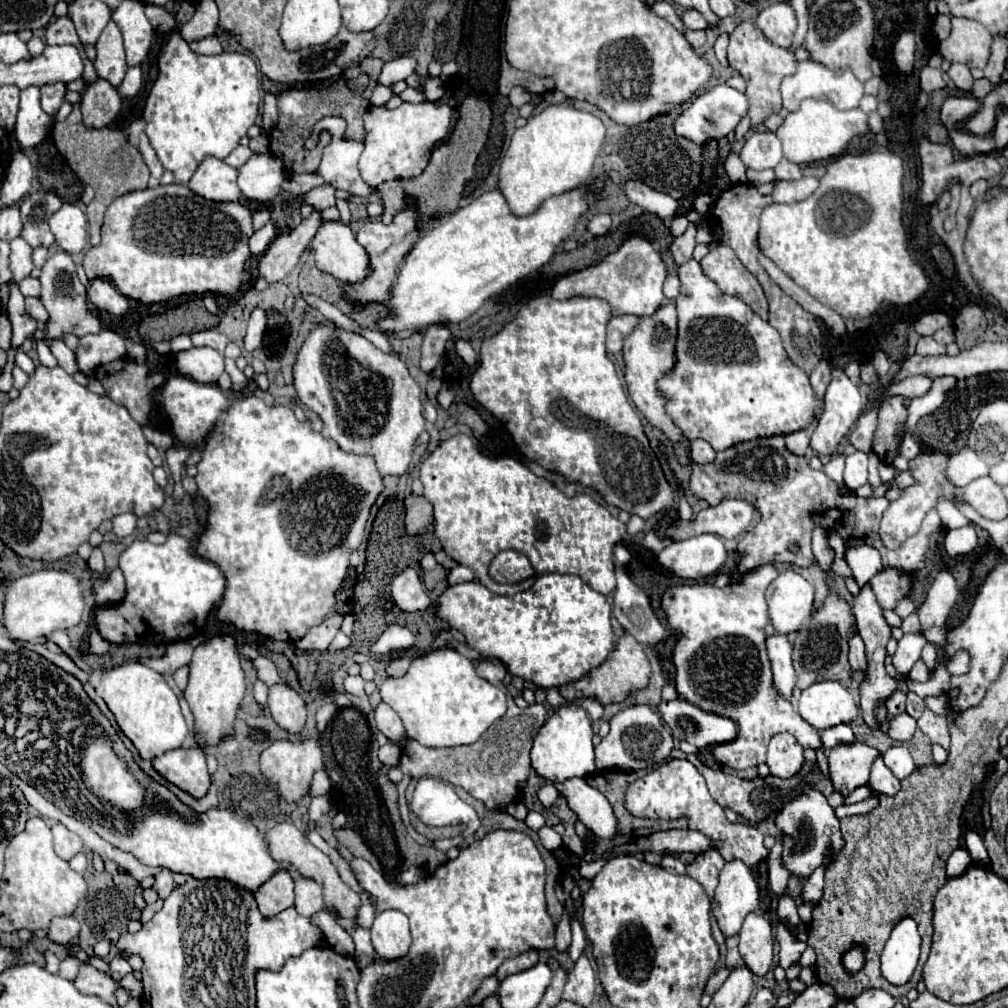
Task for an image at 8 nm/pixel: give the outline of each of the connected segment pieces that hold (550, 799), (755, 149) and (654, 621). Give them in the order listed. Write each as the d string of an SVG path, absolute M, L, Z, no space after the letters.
M545 783L545 785L537 791L537 795L539 795L539 799L541 799L541 803L543 803L543 805L553 805L553 803L555 803L555 799L559 797L557 789L555 789L551 783Z
M755 131L745 139L739 157L747 169L775 167L783 159L781 141L771 131Z
M617 569L617 587L613 599L613 615L639 643L657 645L665 639L667 629L651 609L649 597L629 579L623 569Z

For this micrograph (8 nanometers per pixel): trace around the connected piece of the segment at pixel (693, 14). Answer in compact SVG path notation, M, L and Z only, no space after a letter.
M689 9L681 19L683 19L685 27L689 27L689 29L707 29L705 17L699 11L695 11L695 9Z

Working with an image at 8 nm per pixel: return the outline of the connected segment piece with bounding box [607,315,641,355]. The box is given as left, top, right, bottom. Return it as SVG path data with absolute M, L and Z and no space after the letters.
M619 315L613 317L607 325L607 351L617 355L623 349L623 339L639 325L639 317L635 315Z

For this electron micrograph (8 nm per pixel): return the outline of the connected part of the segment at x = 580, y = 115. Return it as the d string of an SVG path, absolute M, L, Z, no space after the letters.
M549 105L527 119L527 125L511 137L509 149L501 161L497 189L503 193L511 213L531 215L545 199L581 187L605 141L605 125L589 111L573 105Z

